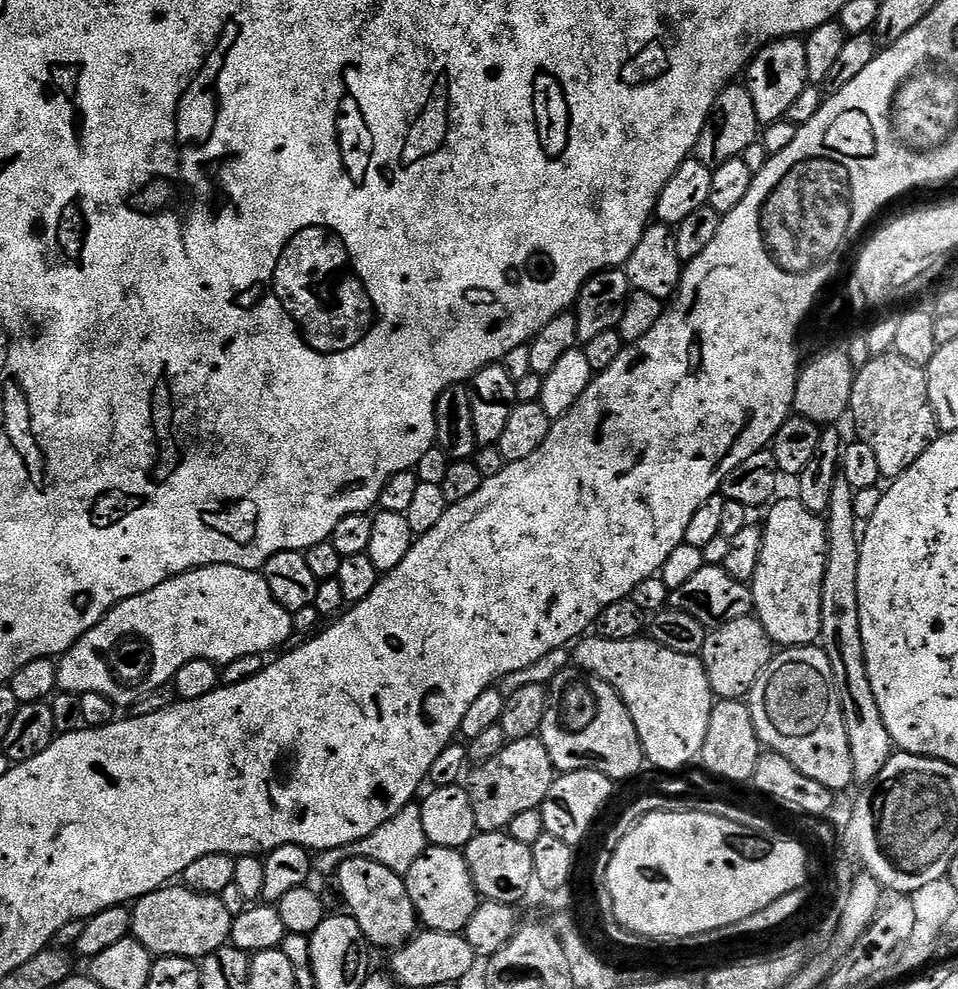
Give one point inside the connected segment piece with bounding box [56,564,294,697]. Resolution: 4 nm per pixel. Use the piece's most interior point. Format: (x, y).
(219, 613)

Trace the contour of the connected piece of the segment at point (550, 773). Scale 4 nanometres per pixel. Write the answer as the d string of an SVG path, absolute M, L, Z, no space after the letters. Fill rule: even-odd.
M539 735L508 740L501 752L494 754L494 758L490 758L486 763L475 765L471 772L467 777L469 780L466 780L466 787L476 811L476 826L480 832L507 829L508 823L518 818L518 814L526 814L526 810L539 808L550 790L552 781L558 775Z

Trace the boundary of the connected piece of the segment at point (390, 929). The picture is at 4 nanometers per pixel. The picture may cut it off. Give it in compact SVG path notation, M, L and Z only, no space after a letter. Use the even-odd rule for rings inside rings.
M355 856L346 858L340 864L334 873L334 879L340 887L340 896L348 907L345 908L347 915L351 916L354 922L358 922L365 941L373 949L399 950L417 935L418 917L401 873L386 870L386 866L373 860Z

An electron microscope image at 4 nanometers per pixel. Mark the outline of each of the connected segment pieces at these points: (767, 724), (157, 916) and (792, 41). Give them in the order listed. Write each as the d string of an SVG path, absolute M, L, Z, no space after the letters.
M823 647L785 648L777 651L748 693L746 703L754 718L754 730L767 751L782 754L790 766L794 766L806 778L826 786L833 794L840 794L843 788L854 784L844 711L830 670L830 658L826 658Z
M176 886L159 888L157 892L146 894L131 905L131 939L142 942L142 946L146 946L146 950L156 958L181 956L187 960L199 961L225 947L229 943L233 918L226 912L219 896L203 896L183 886L172 887Z
M777 38L764 45L746 65L746 87L750 98L754 98L754 110L761 125L775 124L788 115L798 94L809 87L806 66L806 46L800 38Z

